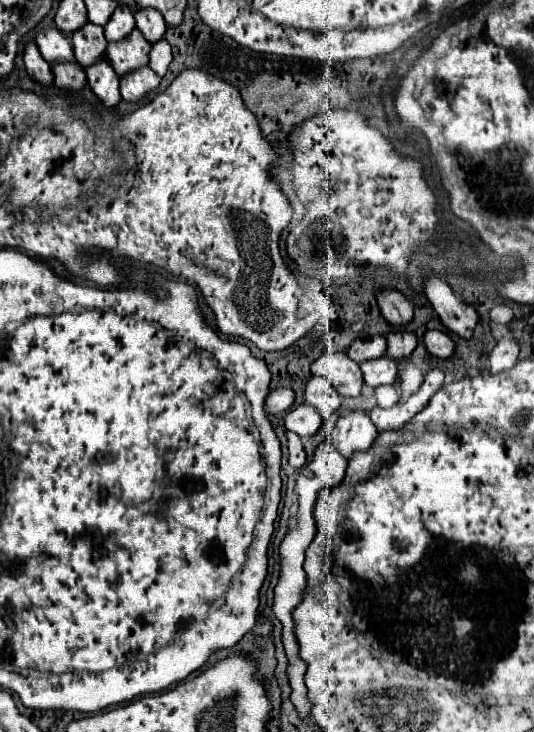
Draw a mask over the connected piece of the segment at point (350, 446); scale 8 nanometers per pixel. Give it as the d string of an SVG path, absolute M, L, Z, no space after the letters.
M351 410L343 414L331 430L331 442L341 456L351 458L353 452L365 452L377 438L375 424L367 412Z

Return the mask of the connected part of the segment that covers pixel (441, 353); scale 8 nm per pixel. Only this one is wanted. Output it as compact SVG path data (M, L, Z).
M427 330L425 332L425 346L431 354L435 354L439 358L449 358L455 348L453 340L443 330Z

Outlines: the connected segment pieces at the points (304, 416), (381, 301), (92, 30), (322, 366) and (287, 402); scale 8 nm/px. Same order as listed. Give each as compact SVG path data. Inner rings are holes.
M301 404L285 414L285 428L295 432L301 438L313 436L321 428L321 424L323 424L323 418L319 416L319 412L315 412L307 404Z
M383 288L375 294L375 298L377 298L381 314L393 326L401 326L403 322L409 322L413 318L413 302L405 294L401 294L397 290Z
M87 22L75 34L71 36L73 48L75 48L75 60L81 66L91 66L93 62L103 58L103 52L107 48L107 40L103 36L103 26L95 26L93 22Z
M323 352L313 364L311 372L327 378L341 396L359 396L363 388L363 374L359 364L347 358L347 352Z
M277 388L277 390L269 392L269 396L265 400L265 410L267 410L267 414L287 412L293 406L293 400L295 400L295 392L291 388Z

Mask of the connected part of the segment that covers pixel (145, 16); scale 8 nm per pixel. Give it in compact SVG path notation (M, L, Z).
M137 10L135 12L135 22L137 28L143 32L143 36L153 44L159 38L163 38L163 34L167 32L167 24L163 22L163 18L159 16L157 10Z

